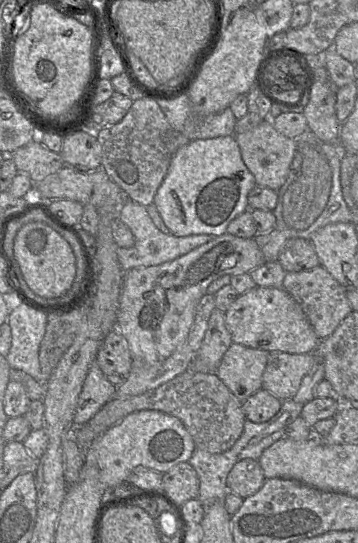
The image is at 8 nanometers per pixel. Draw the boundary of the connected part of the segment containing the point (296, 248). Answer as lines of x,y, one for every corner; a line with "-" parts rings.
289,238
277,261
286,272
309,270
320,265
313,244
304,238

